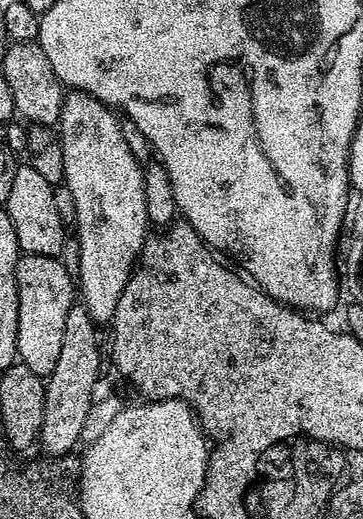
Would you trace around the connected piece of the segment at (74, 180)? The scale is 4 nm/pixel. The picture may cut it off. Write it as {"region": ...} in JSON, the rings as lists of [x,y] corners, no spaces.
{"region":[[[70,92],[63,97],[62,111],[56,123],[56,133],[63,148],[64,184],[72,192],[73,203],[76,204],[73,222],[78,228],[76,237],[79,242],[76,282],[80,287],[81,305],[86,307],[90,319],[96,324],[109,323],[113,319],[120,292],[124,292],[124,284],[128,284],[130,273],[134,271],[142,246],[148,237],[143,167],[124,140],[119,119],[119,115],[111,107],[90,94]]]}

